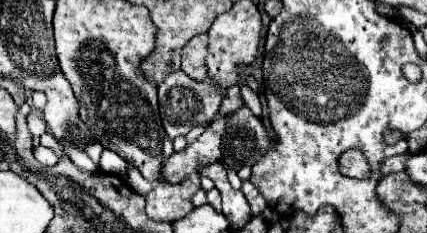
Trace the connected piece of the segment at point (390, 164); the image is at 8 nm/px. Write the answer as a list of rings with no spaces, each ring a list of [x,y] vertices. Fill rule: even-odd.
[[[410,152],[400,154],[400,156],[392,156],[392,158],[384,160],[384,164],[382,164],[382,174],[390,174],[390,172],[400,172],[400,170],[404,170],[404,158],[408,158],[408,154],[410,154]]]

